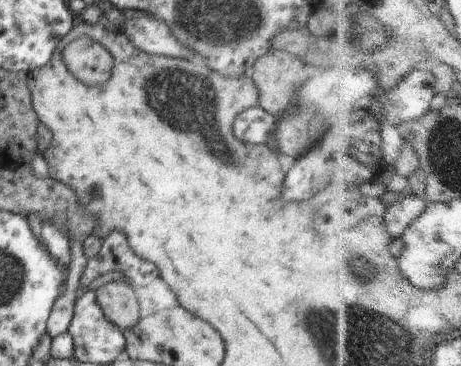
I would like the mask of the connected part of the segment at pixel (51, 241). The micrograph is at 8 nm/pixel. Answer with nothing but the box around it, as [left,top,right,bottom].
[41,220,72,299]

